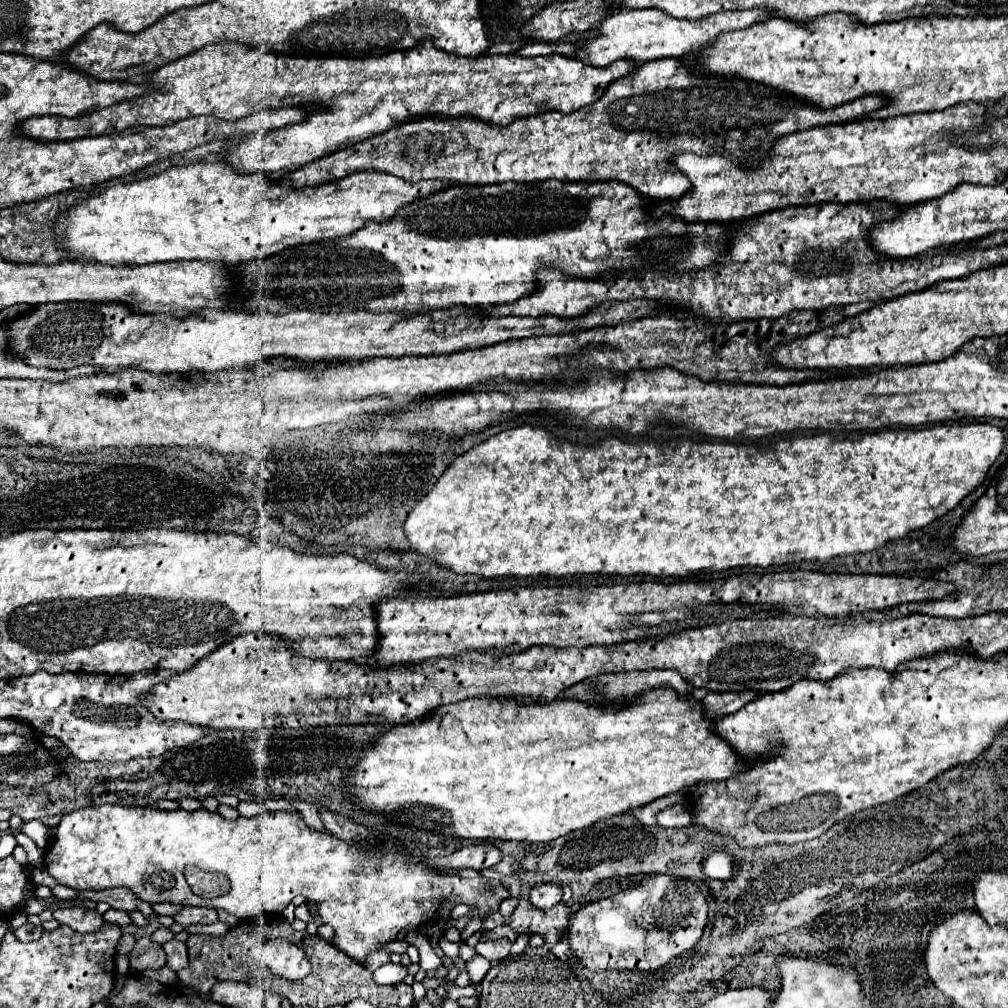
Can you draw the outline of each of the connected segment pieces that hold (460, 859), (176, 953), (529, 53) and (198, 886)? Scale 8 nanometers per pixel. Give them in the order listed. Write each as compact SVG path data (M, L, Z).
M488 843L488 845L462 847L462 851L454 851L448 857L432 857L432 859L426 859L424 863L434 869L454 869L454 871L476 869L476 871L482 871L482 869L498 865L500 859L502 859L500 851Z
M172 939L168 943L162 945L166 955L168 955L168 961L166 965L172 969L172 971L180 971L188 965L188 953L186 953L186 943L178 941L178 939Z
M526 43L524 47L520 47L518 51L514 51L514 55L522 55L522 57L536 57L536 55L550 55L550 53L558 53L558 43Z
M186 867L184 875L190 889L200 897L218 897L230 889L228 877L222 873L208 873L198 867Z

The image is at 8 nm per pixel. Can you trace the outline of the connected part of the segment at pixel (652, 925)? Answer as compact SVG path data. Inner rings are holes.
M646 875L640 885L628 887L628 889L620 891L618 895L612 895L608 899L600 899L600 901L594 901L594 903L588 903L586 907L582 907L572 917L570 925L566 927L566 933L570 937L570 949L588 969L654 971L654 969L664 967L670 959L690 951L698 943L706 921L708 921L706 899L692 881L680 879L680 877L670 877L670 875ZM676 907L686 907L686 915L678 917ZM666 917L668 919L676 917L678 921L668 925Z

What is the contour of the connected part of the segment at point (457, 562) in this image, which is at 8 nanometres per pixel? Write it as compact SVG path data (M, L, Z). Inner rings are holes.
M952 423L952 425L934 425L928 429L884 429L884 431L876 431L876 433L864 433L860 439L834 439L832 435L820 433L820 435L799 435L792 439L780 438L772 447L766 447L762 450L757 444L736 443L733 441L702 441L702 443L694 443L688 441L687 438L676 438L670 443L654 443L654 441L642 441L642 443L626 443L620 439L604 439L598 445L574 445L568 441L560 441L554 435L548 435L548 431L540 425L520 425L514 429L506 429L500 431L498 435L486 439L480 445L474 445L472 449L468 449L466 453L462 453L460 457L456 457L448 469L442 473L442 477L436 481L434 489L408 513L406 521L404 521L404 533L410 541L410 545L414 547L416 553L436 561L438 565L452 569L454 573L474 573L474 575L482 575L482 577L502 577L502 575L516 575L516 577L536 577L536 575L554 575L554 577L562 577L562 575L574 575L574 573L612 573L612 575L654 575L654 577L686 577L690 573L696 571L708 571L708 573L720 573L726 569L734 569L734 567L774 567L774 565L786 565L786 563L794 563L794 561L828 561L832 557L840 557L840 555L856 555L856 553L866 553L866 551L874 551L880 549L882 545L886 545L888 541L896 541L900 537L904 537L906 533L926 527L928 523L932 523L934 519L942 517L944 513L952 511L970 491L974 491L986 477L990 465L996 461L996 457L1000 455L1004 447L1004 431L988 425L988 423Z

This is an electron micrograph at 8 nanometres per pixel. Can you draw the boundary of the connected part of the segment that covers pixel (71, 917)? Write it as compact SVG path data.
M82 907L58 909L58 911L54 911L54 919L60 925L68 925L78 933L94 933L104 925L104 919L98 911L90 911L90 909L82 909Z

